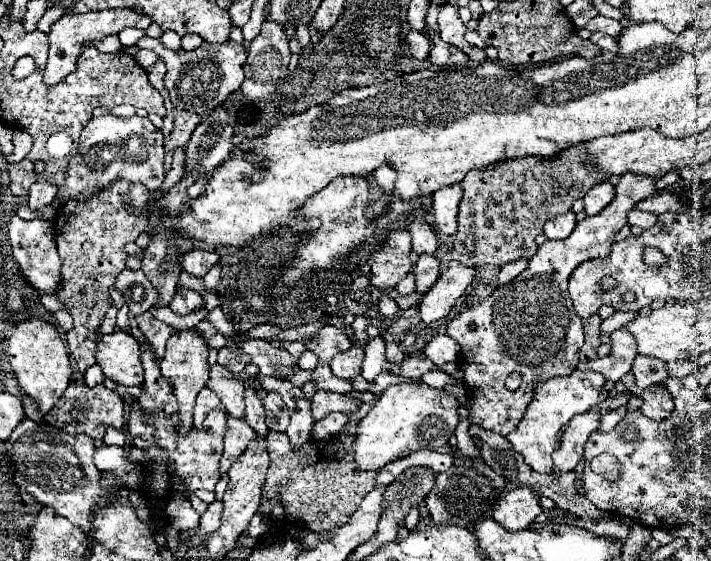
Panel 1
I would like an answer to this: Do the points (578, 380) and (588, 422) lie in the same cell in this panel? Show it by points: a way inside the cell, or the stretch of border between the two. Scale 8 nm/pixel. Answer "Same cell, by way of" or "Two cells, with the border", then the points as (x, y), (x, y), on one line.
Two cells, with the border (555, 466), (552, 456), (554, 452), (560, 449), (562, 434), (569, 426), (571, 419), (575, 415), (586, 413), (595, 405), (600, 405), (612, 395)

